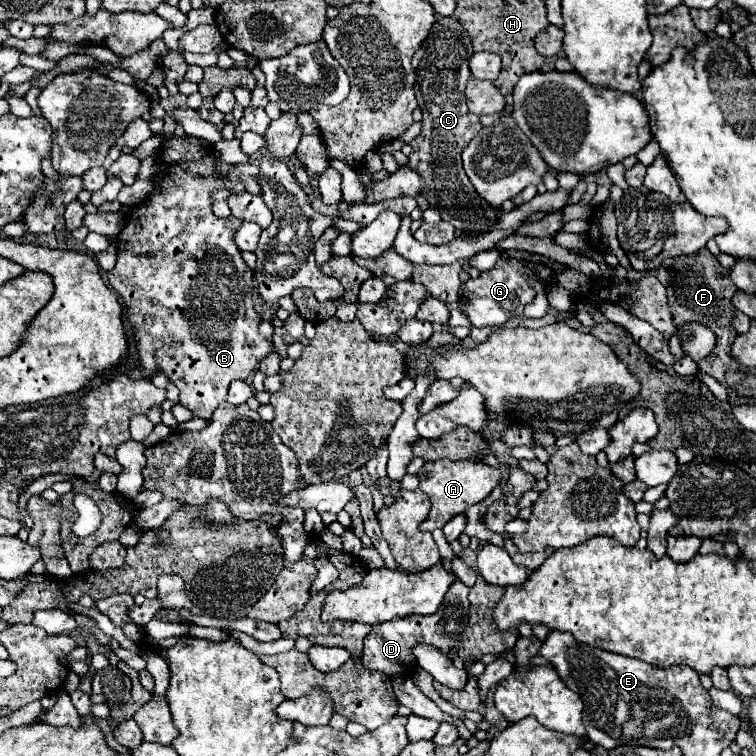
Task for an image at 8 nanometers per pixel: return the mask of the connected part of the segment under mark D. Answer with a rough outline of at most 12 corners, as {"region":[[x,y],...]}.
{"region":[[454,578],[438,612],[374,624],[364,666],[410,676],[422,640],[452,658],[468,624]]}

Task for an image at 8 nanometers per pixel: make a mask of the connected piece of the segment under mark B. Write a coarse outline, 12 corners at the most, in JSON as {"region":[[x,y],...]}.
{"region":[[180,140],[108,284],[140,372],[210,422],[272,350],[218,218],[216,156]]}

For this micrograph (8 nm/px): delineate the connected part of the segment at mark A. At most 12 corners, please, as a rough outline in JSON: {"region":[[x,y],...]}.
{"region":[[472,460],[426,462],[420,490],[432,508],[422,530],[482,502],[500,470]]}

